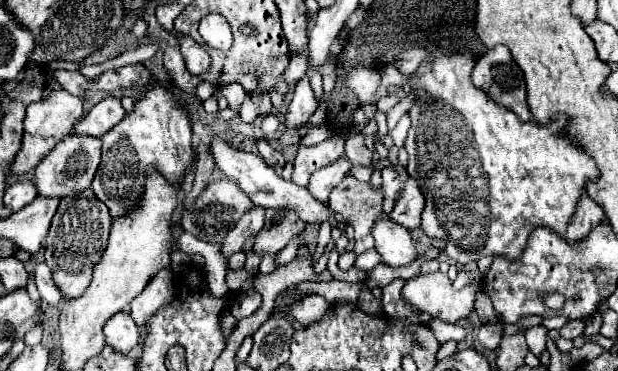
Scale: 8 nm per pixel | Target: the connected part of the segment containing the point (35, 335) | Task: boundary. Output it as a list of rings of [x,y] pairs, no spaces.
[[[37,320],[36,326],[24,337],[26,346],[34,346],[41,342],[43,336],[43,327],[40,320]]]

